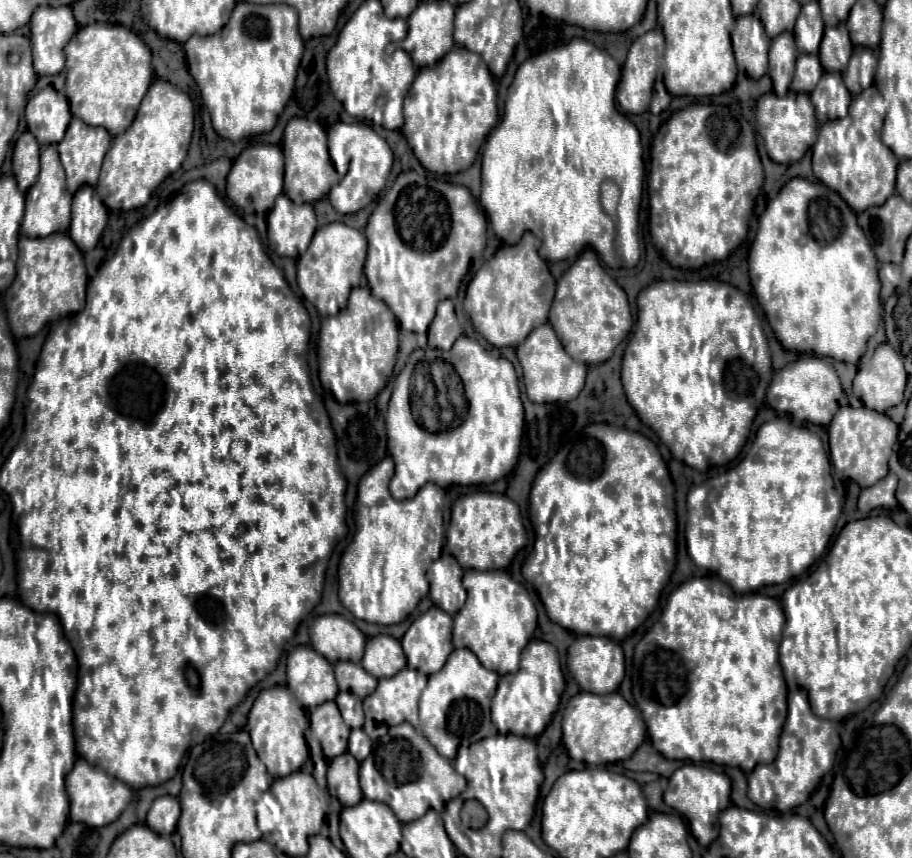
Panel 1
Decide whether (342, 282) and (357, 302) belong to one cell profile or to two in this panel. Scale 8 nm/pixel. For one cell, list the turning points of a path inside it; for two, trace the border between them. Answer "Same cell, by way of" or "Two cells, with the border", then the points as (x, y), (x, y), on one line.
Two cells, with the border (321, 318), (325, 318), (325, 316), (334, 316), (335, 314), (338, 314), (346, 306), (347, 298), (350, 296), (351, 290), (363, 284)

